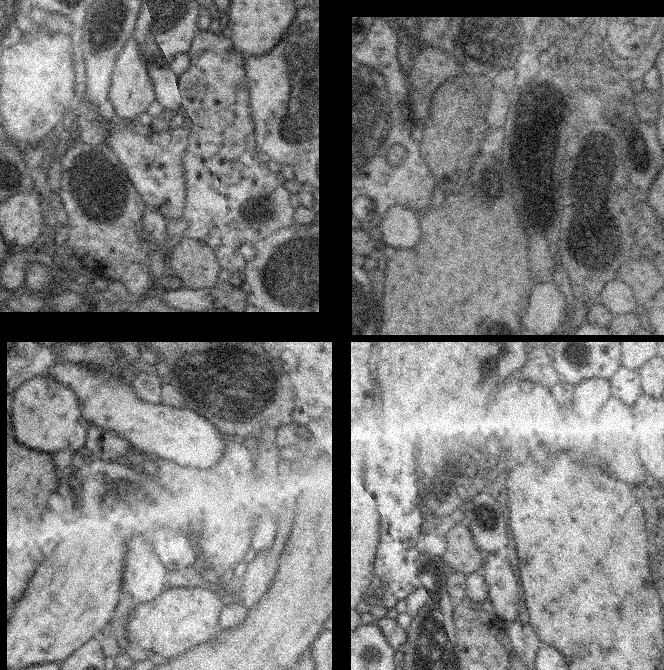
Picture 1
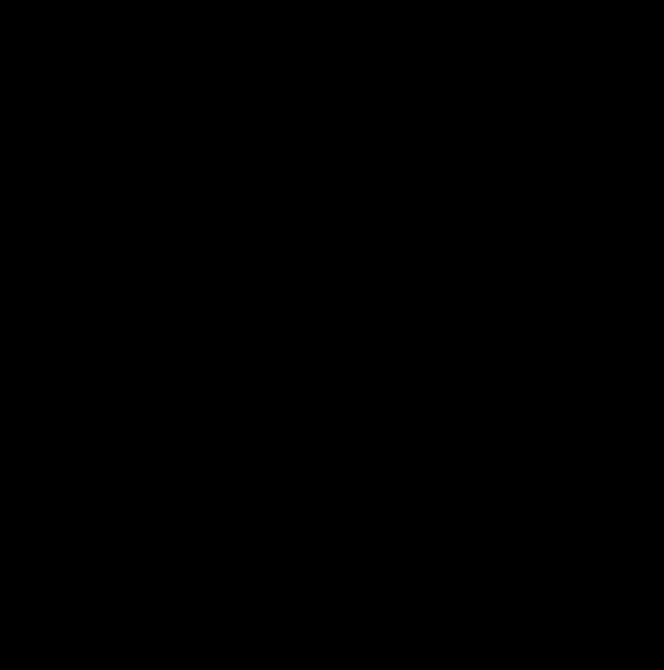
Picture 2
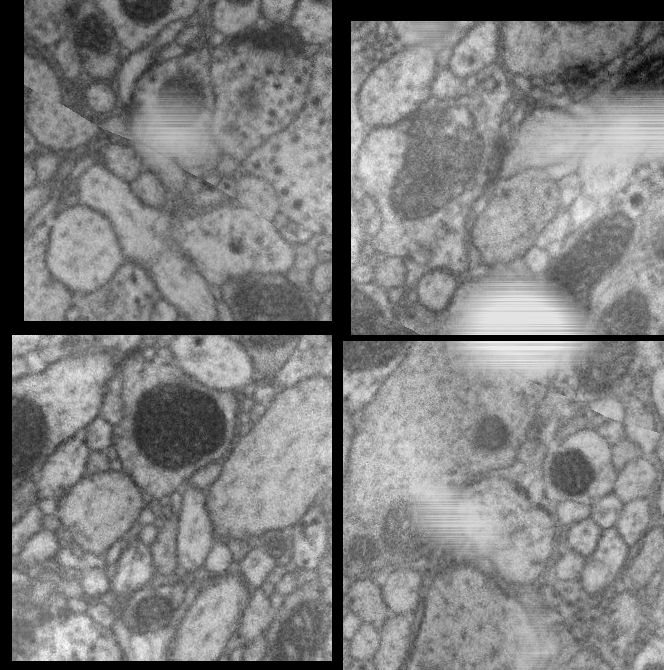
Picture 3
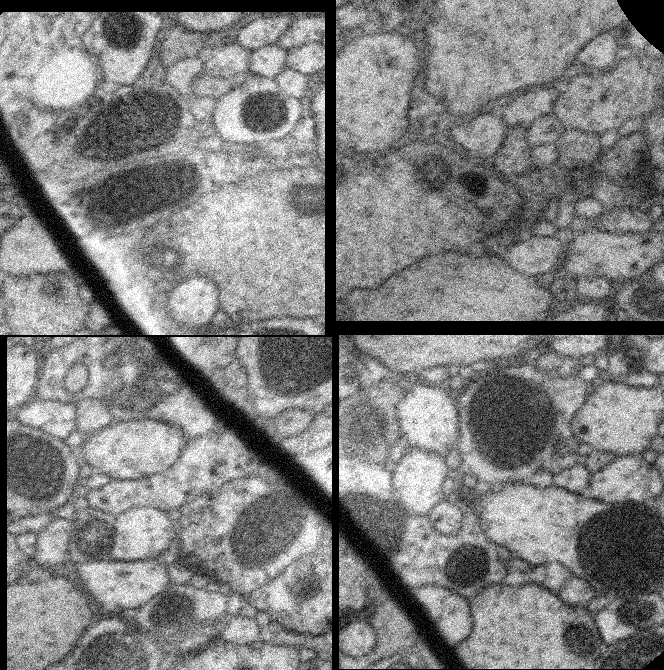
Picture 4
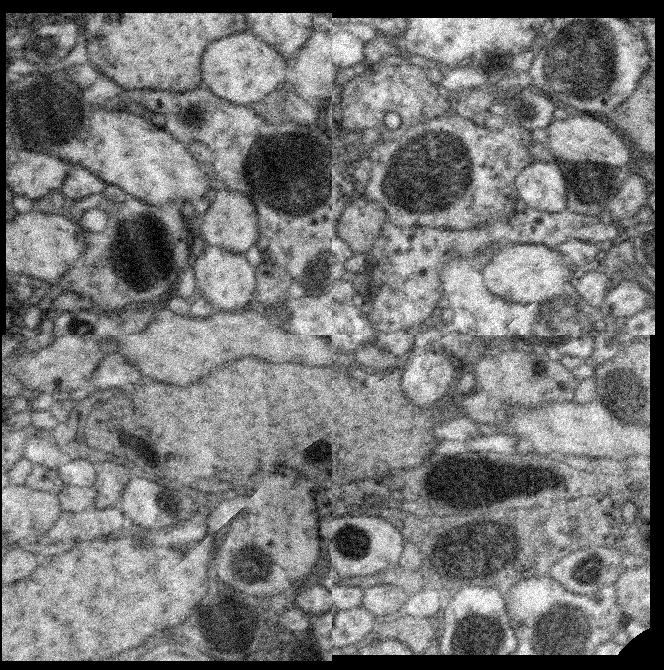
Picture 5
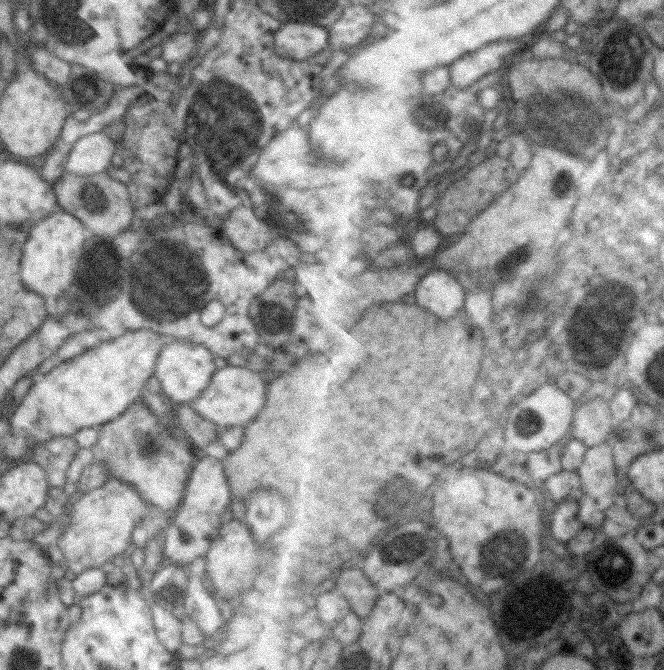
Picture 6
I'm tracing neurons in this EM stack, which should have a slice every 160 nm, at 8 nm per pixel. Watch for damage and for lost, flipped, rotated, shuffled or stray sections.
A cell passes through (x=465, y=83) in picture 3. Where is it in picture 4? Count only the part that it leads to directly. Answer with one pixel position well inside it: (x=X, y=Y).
(x=93, y=416)

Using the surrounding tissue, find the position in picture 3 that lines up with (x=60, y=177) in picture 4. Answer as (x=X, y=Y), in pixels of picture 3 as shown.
(x=620, y=284)

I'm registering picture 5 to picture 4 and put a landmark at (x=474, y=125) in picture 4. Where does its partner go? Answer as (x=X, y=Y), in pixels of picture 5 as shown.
(x=146, y=513)

